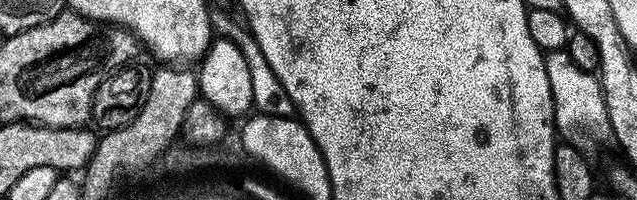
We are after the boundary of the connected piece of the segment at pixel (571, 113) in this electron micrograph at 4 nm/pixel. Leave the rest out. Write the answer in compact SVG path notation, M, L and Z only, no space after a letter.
M568 51L563 52L551 52L546 58L546 66L548 67L548 83L552 83L552 99L554 100L554 123L557 132L560 134L561 140L563 142L569 143L574 146L575 149L580 149L583 151L591 151L597 145L602 145L607 140L608 142L613 138L614 132L612 131L612 123L608 119L608 103L604 99L604 91L602 90L602 82L597 76L588 71L583 71L581 67L576 67L576 59L572 59L572 55Z

